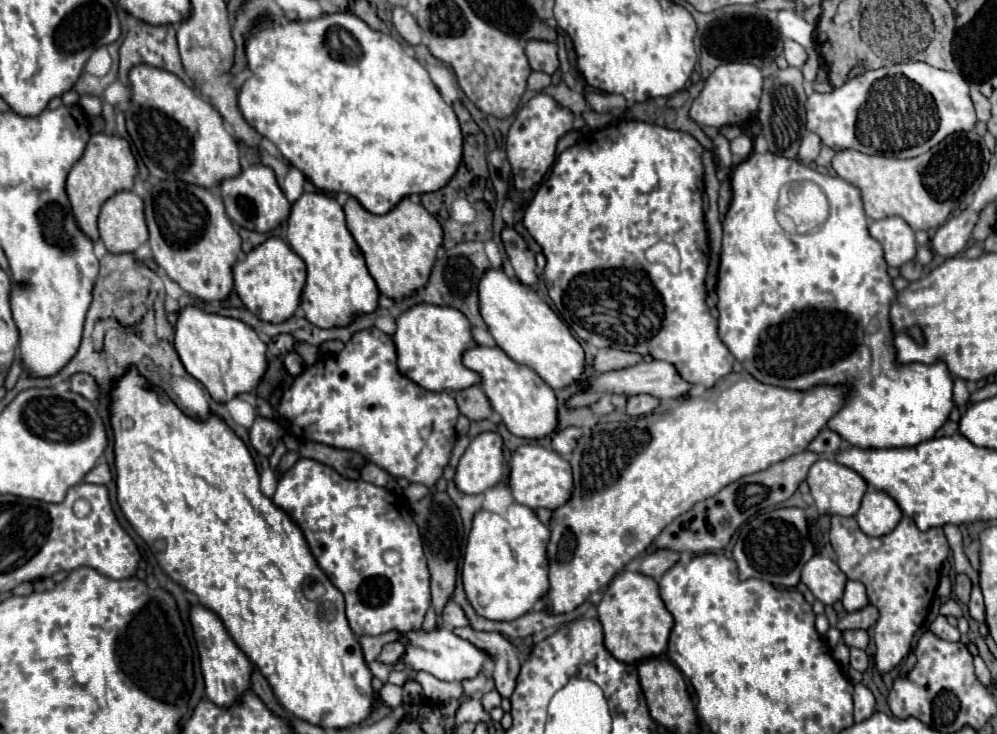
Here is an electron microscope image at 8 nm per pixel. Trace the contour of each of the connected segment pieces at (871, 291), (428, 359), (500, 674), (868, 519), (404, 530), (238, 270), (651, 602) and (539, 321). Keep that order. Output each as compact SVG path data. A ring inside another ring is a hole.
M769 151L767 153L751 153L749 159L739 163L733 169L733 175L731 175L731 187L733 187L733 201L731 201L731 207L729 207L729 211L725 215L725 221L723 221L723 251L721 251L719 283L717 283L717 297L719 297L717 309L719 309L719 335L725 341L725 345L729 347L729 351L735 355L735 359L741 361L743 369L749 371L755 379L759 379L763 383L785 387L785 389L807 391L807 389L811 389L815 385L821 385L821 383L827 383L827 385L851 385L851 393L847 397L847 403L837 413L837 417L833 417L829 421L829 429L839 433L845 441L849 441L855 447L861 447L861 449L913 447L919 441L933 439L935 431L947 421L947 417L949 417L949 413L953 409L953 377L951 377L951 373L947 371L947 367L943 363L933 363L933 365L921 365L921 363L897 365L895 363L895 347L891 343L893 333L891 333L891 325L889 325L889 307L891 307L891 303L895 299L895 289L893 289L891 279L887 275L887 265L885 265L885 259L883 259L881 245L873 237L869 237L867 219L865 219L865 211L863 211L859 189L855 185L851 185L849 181L841 179L841 177L831 177L831 175L817 173L815 169L811 169L807 165L801 165L797 159L777 157L777 155L769 153ZM801 181L813 181L823 189L823 193L829 199L829 219L815 233L791 235L777 223L777 219L775 219L775 203L777 203L777 193L779 193L781 187L793 185L793 183L801 183Z
M415 305L397 317L397 331L393 335L397 345L399 371L427 391L461 391L479 385L481 377L463 365L463 353L475 347L469 319L449 307Z
M459 627L453 629L455 635L461 639L471 641L475 647L483 649L493 657L495 663L495 689L501 693L501 697L511 697L515 685L517 685L517 673L521 669L519 657L513 653L513 645L501 635L501 633L487 633L487 631L477 631L473 627Z
M869 489L865 493L861 509L855 515L861 531L871 537L883 537L891 533L901 517L903 511L899 509L897 501L889 493L877 489Z
M299 459L279 479L273 503L299 525L317 565L343 593L347 603L347 619L355 635L377 637L387 631L411 633L421 629L425 613L431 605L429 569L423 555L421 533L411 517L407 501L397 499L385 487L377 487L365 481L349 481L319 461Z
M271 237L259 247L255 247L251 253L247 253L245 261L237 261L233 267L233 275L235 291L253 315L267 323L283 323L293 317L295 309L301 303L307 271L303 259L295 255L285 241Z
M631 571L619 573L603 591L597 611L605 631L605 647L619 661L639 665L641 661L659 657L667 651L669 633L675 621L659 597L659 585L655 579Z
M489 269L479 283L479 305L497 345L513 361L531 367L551 389L561 391L583 377L583 347L571 335L568 325L543 299L539 299L531 287L519 283L517 279L509 279L505 271Z

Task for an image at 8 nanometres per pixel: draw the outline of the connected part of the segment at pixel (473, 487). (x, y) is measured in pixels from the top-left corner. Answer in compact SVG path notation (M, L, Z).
M495 431L479 433L463 453L455 483L459 491L477 495L503 479L503 437Z

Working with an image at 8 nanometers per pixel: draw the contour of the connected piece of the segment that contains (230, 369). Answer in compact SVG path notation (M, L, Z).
M199 307L181 309L175 325L175 349L189 375L201 381L217 403L227 403L241 393L253 391L267 371L267 345L239 319L205 313Z

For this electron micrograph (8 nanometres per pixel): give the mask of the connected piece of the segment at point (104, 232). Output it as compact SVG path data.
M133 191L115 193L101 207L98 230L109 253L139 249L149 239L143 199Z

